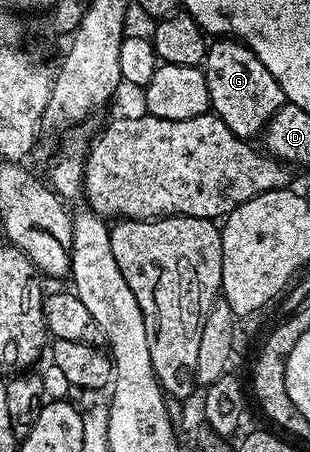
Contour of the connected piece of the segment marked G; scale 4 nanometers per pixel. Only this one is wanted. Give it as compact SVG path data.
M222 36L211 41L206 48L204 71L210 97L210 110L218 115L236 137L243 140L254 140L261 135L272 116L281 107L287 105L276 76L260 64L256 52L248 49L243 42L230 36Z

